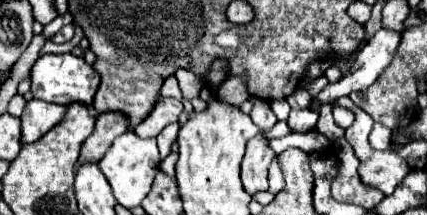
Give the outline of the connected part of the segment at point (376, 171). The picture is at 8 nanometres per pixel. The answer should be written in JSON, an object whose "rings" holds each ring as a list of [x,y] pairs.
{"rings":[[[341,97],[335,103],[331,104],[332,106],[342,106],[351,110],[355,114],[355,122],[345,130],[345,139],[351,143],[351,147],[353,147],[353,151],[355,151],[355,155],[359,157],[359,161],[361,161],[361,165],[359,165],[359,175],[361,175],[361,181],[365,183],[365,185],[371,185],[371,187],[377,187],[377,189],[381,189],[385,195],[391,195],[393,191],[395,191],[395,187],[401,183],[401,179],[411,171],[411,167],[407,165],[407,161],[398,155],[397,153],[384,150],[379,151],[373,149],[371,145],[369,145],[369,141],[367,141],[367,135],[369,135],[369,131],[371,131],[371,127],[373,127],[373,119],[365,113],[365,111],[361,111],[361,109],[353,103],[353,101],[348,97]]]}

